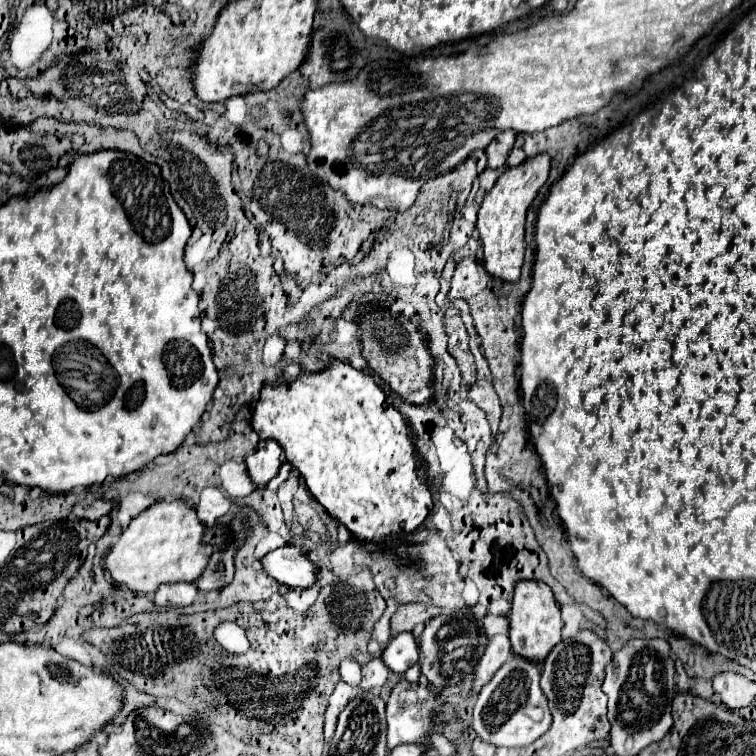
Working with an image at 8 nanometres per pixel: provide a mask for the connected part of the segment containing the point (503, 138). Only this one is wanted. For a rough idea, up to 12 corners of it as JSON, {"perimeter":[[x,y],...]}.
{"perimeter":[[499,132],[485,148],[487,166],[503,168],[517,132]]}

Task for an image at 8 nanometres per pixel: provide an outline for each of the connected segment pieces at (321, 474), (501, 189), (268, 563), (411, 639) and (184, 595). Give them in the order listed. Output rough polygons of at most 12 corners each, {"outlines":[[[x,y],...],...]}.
{"outlines":[[[331,360],[263,384],[251,426],[357,538],[433,500],[407,424]],[[539,154],[485,194],[477,230],[487,272],[517,282],[525,214],[549,176]],[[283,546],[261,558],[279,584],[309,588],[317,566],[299,546]],[[411,632],[393,636],[381,658],[395,674],[419,660]],[[193,582],[161,584],[157,606],[189,606],[197,598]]]}

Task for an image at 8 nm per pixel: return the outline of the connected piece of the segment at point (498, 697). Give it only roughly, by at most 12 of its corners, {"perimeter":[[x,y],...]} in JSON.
{"perimeter":[[511,654],[481,688],[475,734],[527,746],[551,728],[539,664]]}

